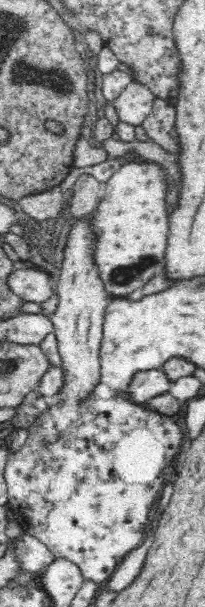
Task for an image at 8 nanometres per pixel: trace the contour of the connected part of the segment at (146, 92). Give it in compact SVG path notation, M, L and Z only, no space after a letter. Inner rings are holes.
M132 80L120 93L120 96L109 103L115 107L120 120L135 127L145 122L145 118L154 106L156 97L155 92L152 92L147 84Z

